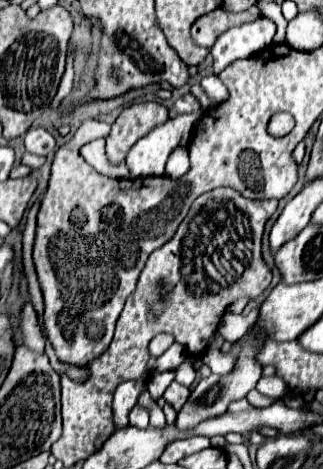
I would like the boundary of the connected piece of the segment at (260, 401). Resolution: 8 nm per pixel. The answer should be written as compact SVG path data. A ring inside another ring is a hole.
M252 389L250 393L248 393L248 397L246 397L248 401L250 401L250 405L254 405L254 407L270 407L272 403L276 403L274 399L270 399L270 397L264 397L264 395L260 395L256 389Z

